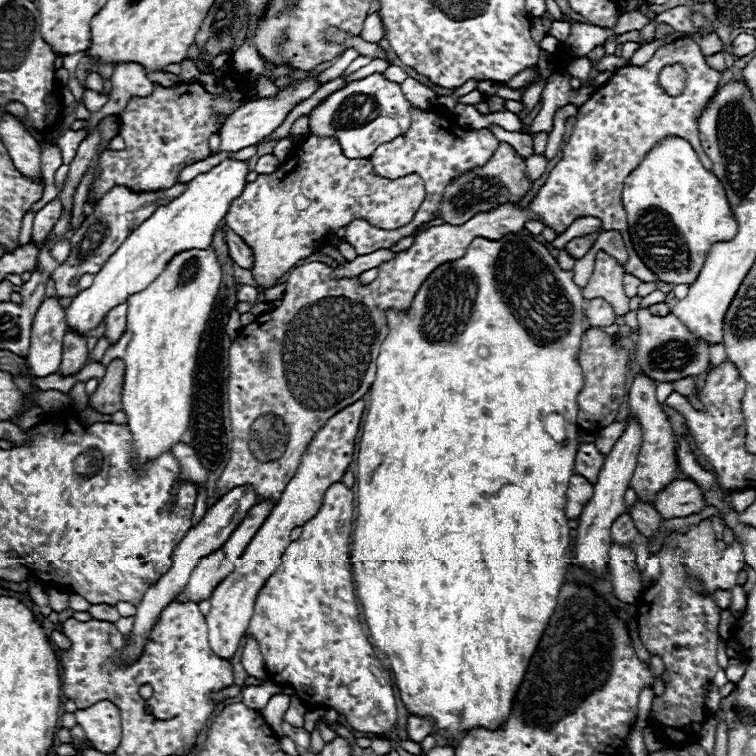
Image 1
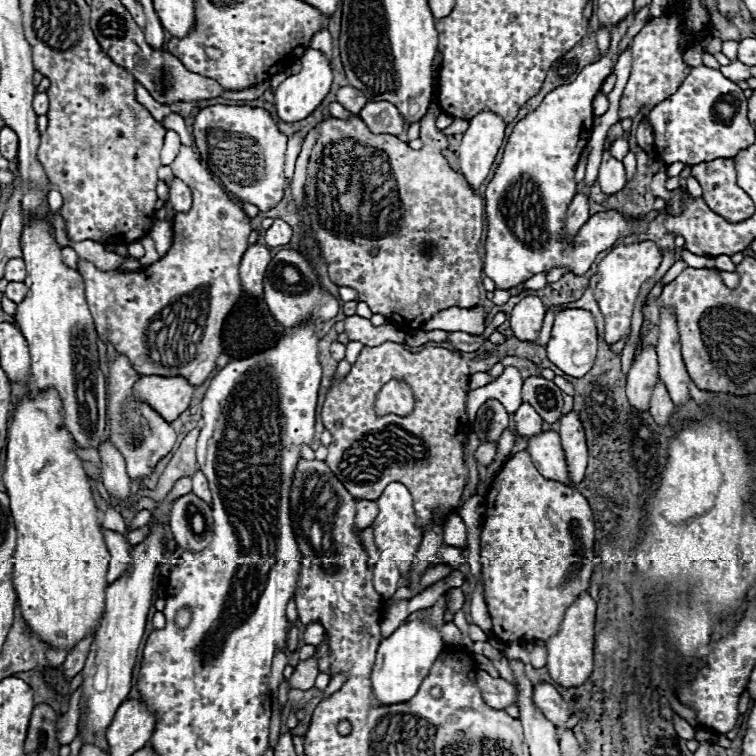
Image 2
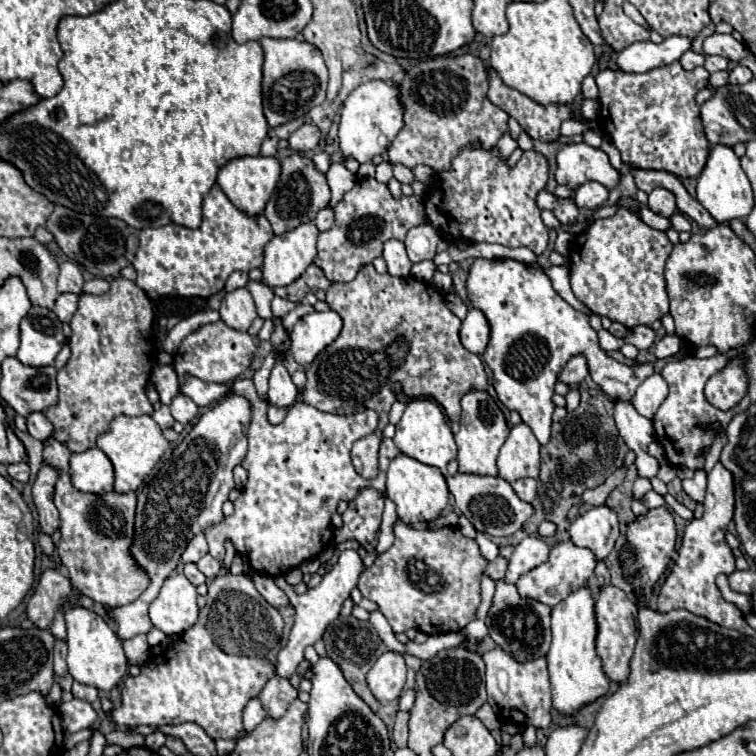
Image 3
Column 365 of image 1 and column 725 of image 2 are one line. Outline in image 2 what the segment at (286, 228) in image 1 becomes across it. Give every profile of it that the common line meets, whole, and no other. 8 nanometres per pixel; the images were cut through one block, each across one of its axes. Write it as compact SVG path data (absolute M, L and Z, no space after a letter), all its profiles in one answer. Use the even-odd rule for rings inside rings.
M732 158L696 164L692 176L704 190L704 202L718 216L728 222L742 222L754 214L754 202L736 184L736 162Z

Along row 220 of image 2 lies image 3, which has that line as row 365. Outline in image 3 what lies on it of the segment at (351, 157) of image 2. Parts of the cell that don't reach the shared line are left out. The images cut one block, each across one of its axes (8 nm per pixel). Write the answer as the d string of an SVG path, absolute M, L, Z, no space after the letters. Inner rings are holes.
M366 264L352 282L336 282L326 290L328 306L340 314L344 328L340 336L318 354L318 358L306 370L306 388L304 402L322 410L322 412L360 412L374 408L380 416L380 426L370 436L360 438L351 450L351 459L356 472L364 478L374 478L378 474L378 446L382 442L382 430L388 424L390 406L396 400L396 390L392 386L400 384L402 394L410 398L428 396L434 398L448 414L452 422L460 420L460 398L472 390L486 390L488 376L484 372L480 356L468 352L460 342L460 318L452 314L446 306L444 296L428 282L420 282L412 276L394 278L390 274L378 274L372 264Z

